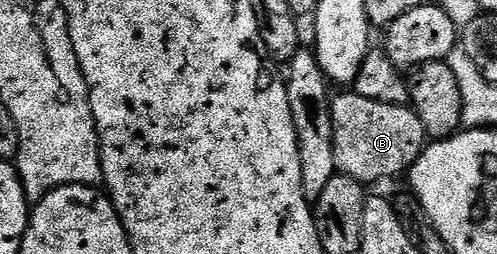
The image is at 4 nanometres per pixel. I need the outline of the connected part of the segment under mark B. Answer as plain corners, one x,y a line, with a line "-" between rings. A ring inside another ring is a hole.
353,90
344,92
344,96
336,95
331,101
336,169
364,186
387,180
398,172
406,173
422,154
428,139
418,114
401,104
389,106
359,96

